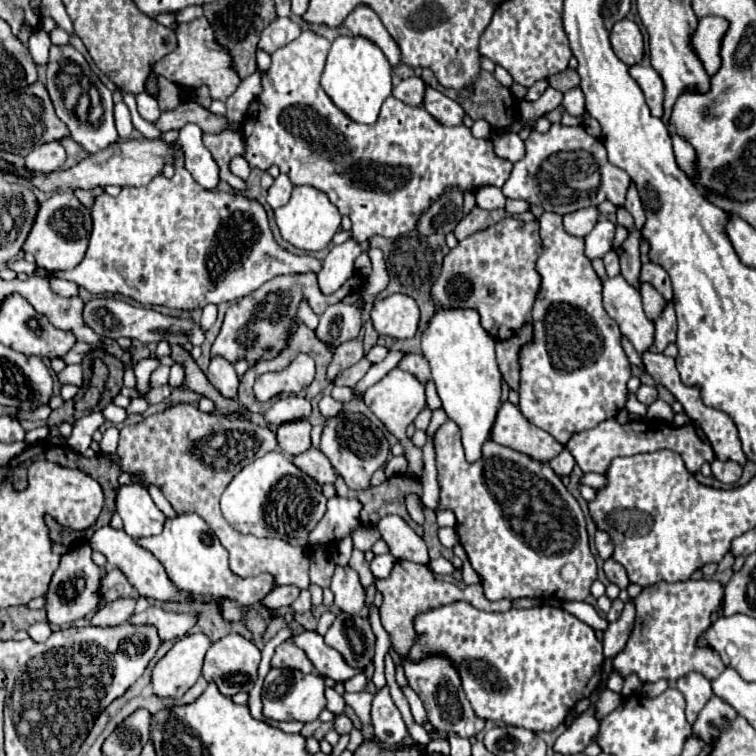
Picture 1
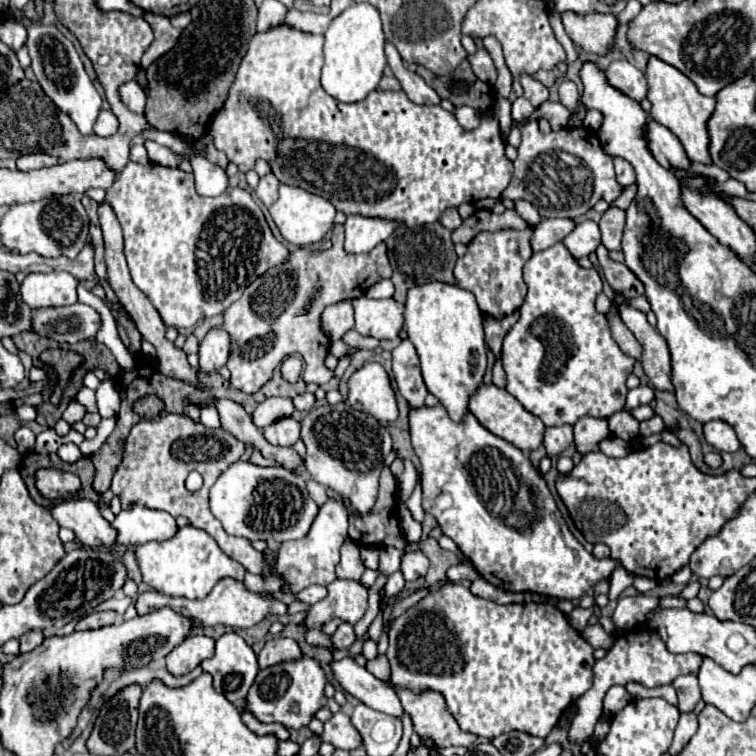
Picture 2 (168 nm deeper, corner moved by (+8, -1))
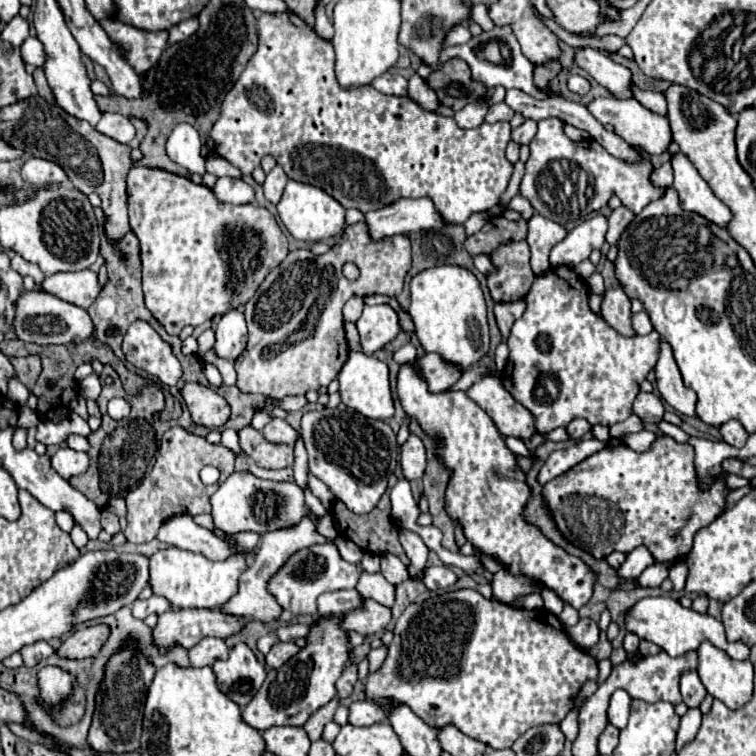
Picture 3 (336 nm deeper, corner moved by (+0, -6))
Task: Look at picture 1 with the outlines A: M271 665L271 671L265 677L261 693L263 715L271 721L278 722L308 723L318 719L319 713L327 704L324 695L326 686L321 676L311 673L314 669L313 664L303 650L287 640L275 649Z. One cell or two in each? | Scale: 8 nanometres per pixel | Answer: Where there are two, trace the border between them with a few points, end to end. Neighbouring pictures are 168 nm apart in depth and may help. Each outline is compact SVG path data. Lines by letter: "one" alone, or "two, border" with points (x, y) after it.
A: two, border (272, 667), (295, 668), (302, 672), (310, 673)

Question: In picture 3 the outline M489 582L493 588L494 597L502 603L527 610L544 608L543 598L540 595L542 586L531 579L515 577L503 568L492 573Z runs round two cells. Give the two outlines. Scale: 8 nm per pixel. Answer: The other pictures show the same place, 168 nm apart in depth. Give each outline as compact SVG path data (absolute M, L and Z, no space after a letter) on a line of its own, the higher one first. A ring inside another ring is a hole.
M504 568L492 573L489 582L496 600L506 604L512 604L517 596L542 591L542 586L531 579L510 575Z
M531 592L517 596L517 598L512 601L512 606L527 610L537 610L544 608L544 602L540 592Z

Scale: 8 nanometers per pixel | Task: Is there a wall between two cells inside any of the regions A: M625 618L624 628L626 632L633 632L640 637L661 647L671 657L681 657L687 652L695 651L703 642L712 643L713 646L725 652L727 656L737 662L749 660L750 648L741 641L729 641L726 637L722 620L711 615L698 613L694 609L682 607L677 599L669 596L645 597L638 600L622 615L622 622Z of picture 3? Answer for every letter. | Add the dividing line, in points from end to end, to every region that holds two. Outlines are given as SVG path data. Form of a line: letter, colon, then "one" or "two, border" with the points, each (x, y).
A: one

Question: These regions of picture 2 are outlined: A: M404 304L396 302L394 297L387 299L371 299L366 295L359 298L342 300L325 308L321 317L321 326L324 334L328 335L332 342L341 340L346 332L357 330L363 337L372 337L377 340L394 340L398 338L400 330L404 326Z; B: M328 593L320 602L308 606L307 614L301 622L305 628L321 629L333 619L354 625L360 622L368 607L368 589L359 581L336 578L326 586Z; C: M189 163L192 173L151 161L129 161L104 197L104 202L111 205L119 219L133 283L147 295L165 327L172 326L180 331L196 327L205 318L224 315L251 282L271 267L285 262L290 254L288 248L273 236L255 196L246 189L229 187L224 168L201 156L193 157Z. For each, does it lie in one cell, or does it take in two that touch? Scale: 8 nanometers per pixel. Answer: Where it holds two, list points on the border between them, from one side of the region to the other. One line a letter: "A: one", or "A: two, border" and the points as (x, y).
A: two, border (352, 299), (353, 314), (354, 328)
B: one
C: two, border (192, 172), (195, 188), (201, 195), (215, 196), (222, 193), (228, 186)

